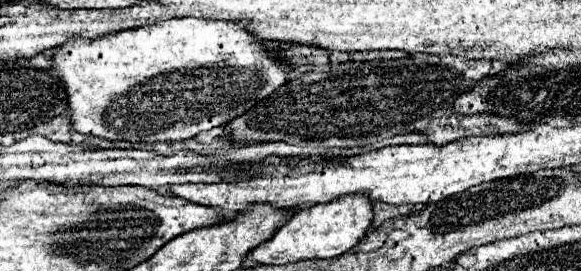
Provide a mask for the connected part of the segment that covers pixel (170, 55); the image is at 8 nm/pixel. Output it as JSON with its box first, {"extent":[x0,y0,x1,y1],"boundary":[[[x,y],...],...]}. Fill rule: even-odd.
{"extent":[52,18,288,142],"boundary":[[[198,18],[166,20],[160,24],[152,24],[152,26],[142,26],[138,30],[120,30],[118,34],[106,34],[96,40],[72,38],[70,42],[64,42],[62,46],[52,50],[52,68],[58,72],[60,80],[64,82],[72,130],[76,130],[80,134],[92,134],[92,136],[98,136],[104,140],[126,140],[126,142],[160,142],[160,140],[176,142],[176,140],[194,138],[196,134],[206,132],[214,126],[224,126],[226,122],[230,122],[230,118],[238,118],[238,114],[244,114],[246,110],[250,110],[250,106],[254,106],[262,98],[270,96],[278,86],[282,86],[286,82],[286,76],[288,76],[288,72],[280,66],[280,60],[274,60],[272,56],[268,56],[266,46],[262,42],[258,42],[258,38],[254,34],[250,34],[246,30],[246,22],[232,24],[232,22],[224,22],[224,20],[198,20]]]}

